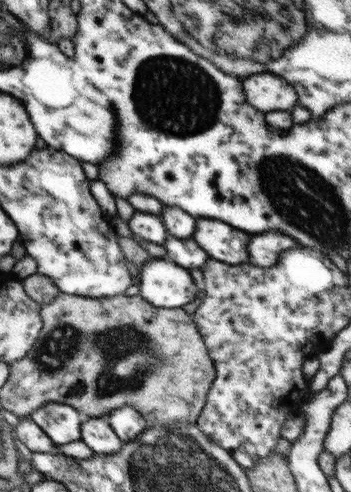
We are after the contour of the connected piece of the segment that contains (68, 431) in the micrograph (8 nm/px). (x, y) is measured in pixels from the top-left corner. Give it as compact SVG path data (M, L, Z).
M48 402L29 416L56 446L81 440L81 425L86 418L68 404Z

